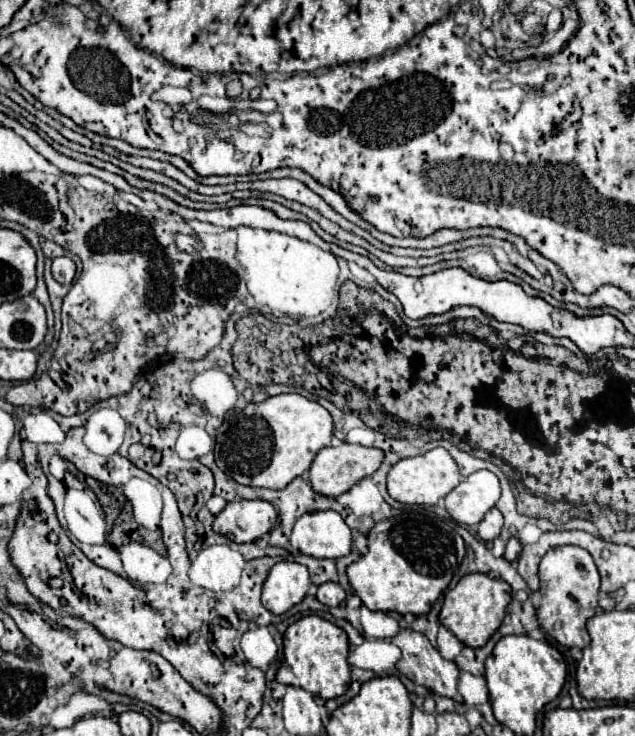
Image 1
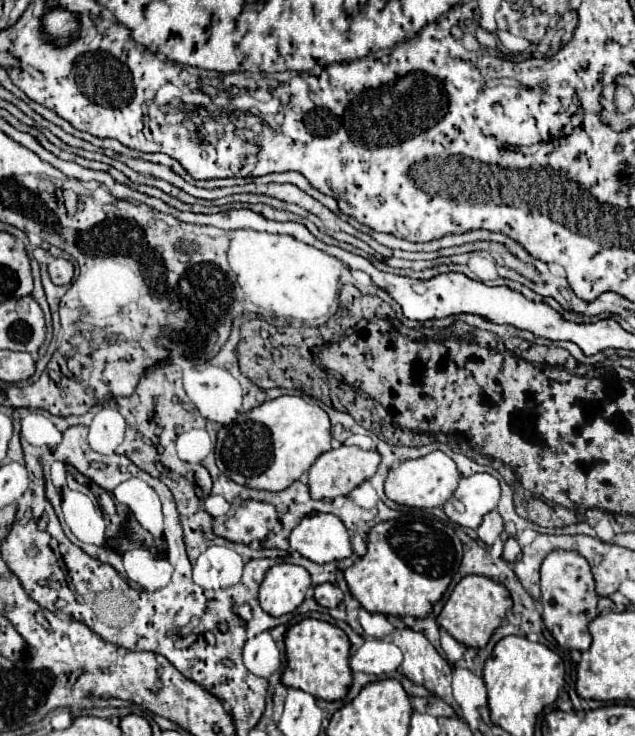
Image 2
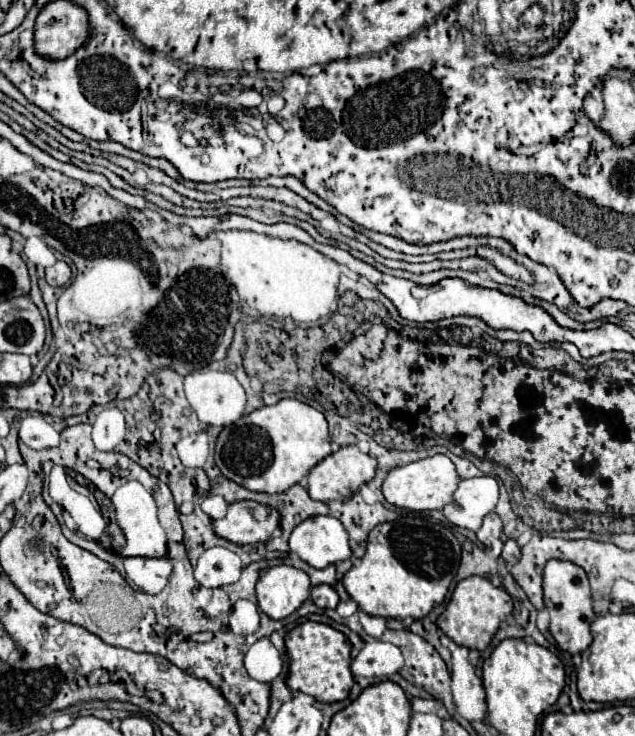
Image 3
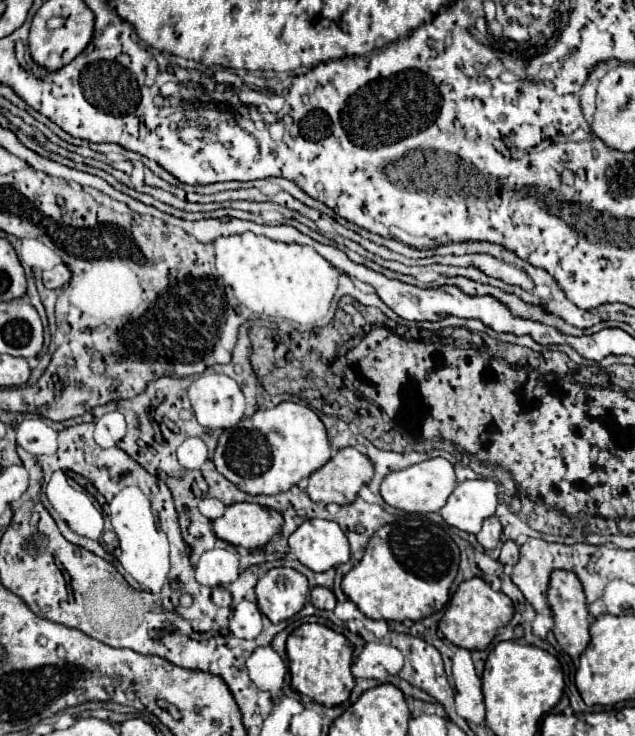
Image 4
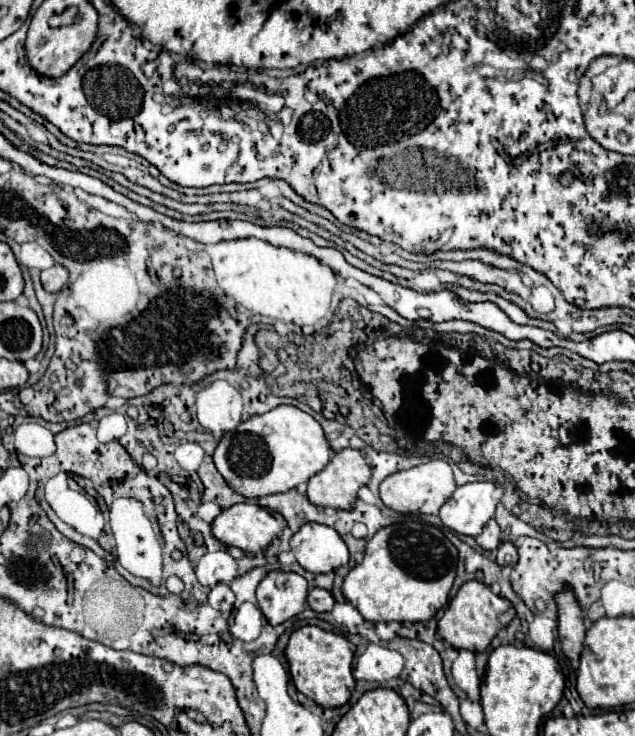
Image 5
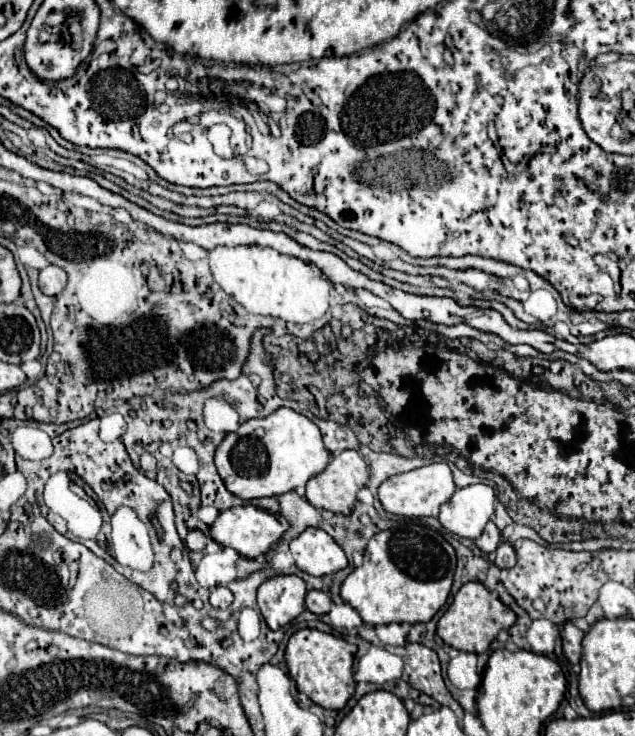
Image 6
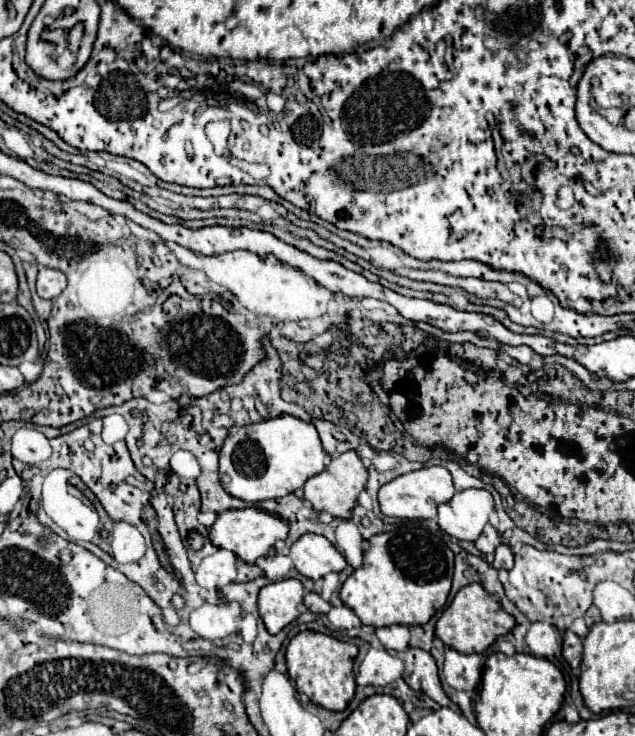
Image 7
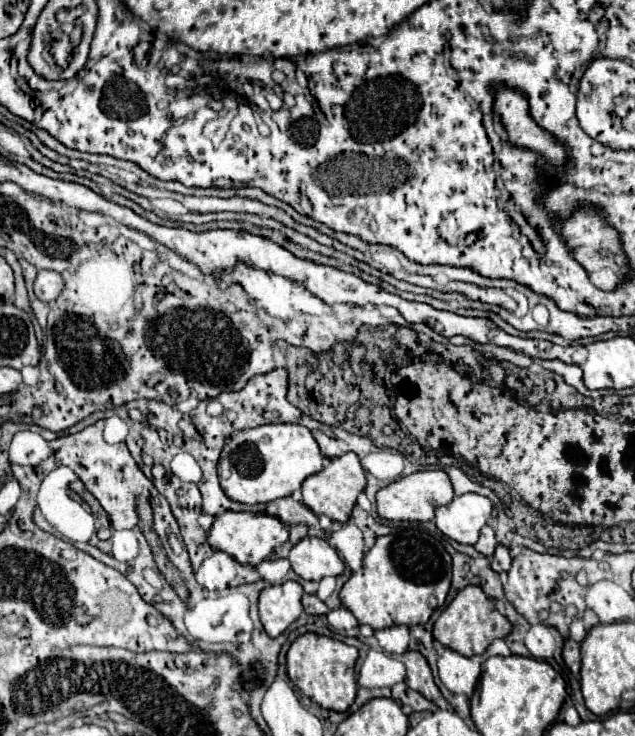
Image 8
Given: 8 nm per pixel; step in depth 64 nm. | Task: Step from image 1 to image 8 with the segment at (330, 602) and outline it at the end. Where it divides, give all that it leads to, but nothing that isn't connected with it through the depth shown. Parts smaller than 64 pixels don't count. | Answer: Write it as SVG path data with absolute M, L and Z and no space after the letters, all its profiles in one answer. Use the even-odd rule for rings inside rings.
M304 594L302 604L308 614L326 614L328 612L328 606L316 594Z

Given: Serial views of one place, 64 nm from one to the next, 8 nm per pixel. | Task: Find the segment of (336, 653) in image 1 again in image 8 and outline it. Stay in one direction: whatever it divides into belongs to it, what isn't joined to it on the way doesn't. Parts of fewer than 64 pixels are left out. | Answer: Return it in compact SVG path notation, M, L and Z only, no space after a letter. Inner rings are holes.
M306 632L292 642L286 654L288 678L302 694L306 694L318 706L334 712L346 712L348 706L354 702L358 690L356 674L354 674L356 658L358 658L358 650L354 646L348 646L328 636Z

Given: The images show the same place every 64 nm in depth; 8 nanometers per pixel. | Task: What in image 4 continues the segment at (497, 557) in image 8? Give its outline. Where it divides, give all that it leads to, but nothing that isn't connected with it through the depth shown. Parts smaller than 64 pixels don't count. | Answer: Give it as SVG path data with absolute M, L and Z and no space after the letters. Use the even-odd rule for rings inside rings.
M506 540L504 546L502 546L502 552L500 552L500 558L498 558L498 560L500 560L502 564L514 566L514 564L518 562L518 558L520 558L520 552L518 552L516 542L514 542L514 540Z

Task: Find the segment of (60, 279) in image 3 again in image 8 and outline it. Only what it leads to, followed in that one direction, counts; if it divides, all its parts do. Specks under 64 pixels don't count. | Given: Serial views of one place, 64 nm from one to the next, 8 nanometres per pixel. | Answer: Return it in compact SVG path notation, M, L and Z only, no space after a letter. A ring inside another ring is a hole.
M38 270L36 282L34 282L34 292L40 300L44 302L52 302L60 296L60 292L64 290L64 280L58 272L54 270Z

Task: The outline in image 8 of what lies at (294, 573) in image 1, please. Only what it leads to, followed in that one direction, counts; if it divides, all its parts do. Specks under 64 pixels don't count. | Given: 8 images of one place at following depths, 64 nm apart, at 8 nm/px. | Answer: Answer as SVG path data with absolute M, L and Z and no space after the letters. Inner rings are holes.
M292 580L260 592L260 620L268 636L280 636L302 614L302 594L302 586Z

